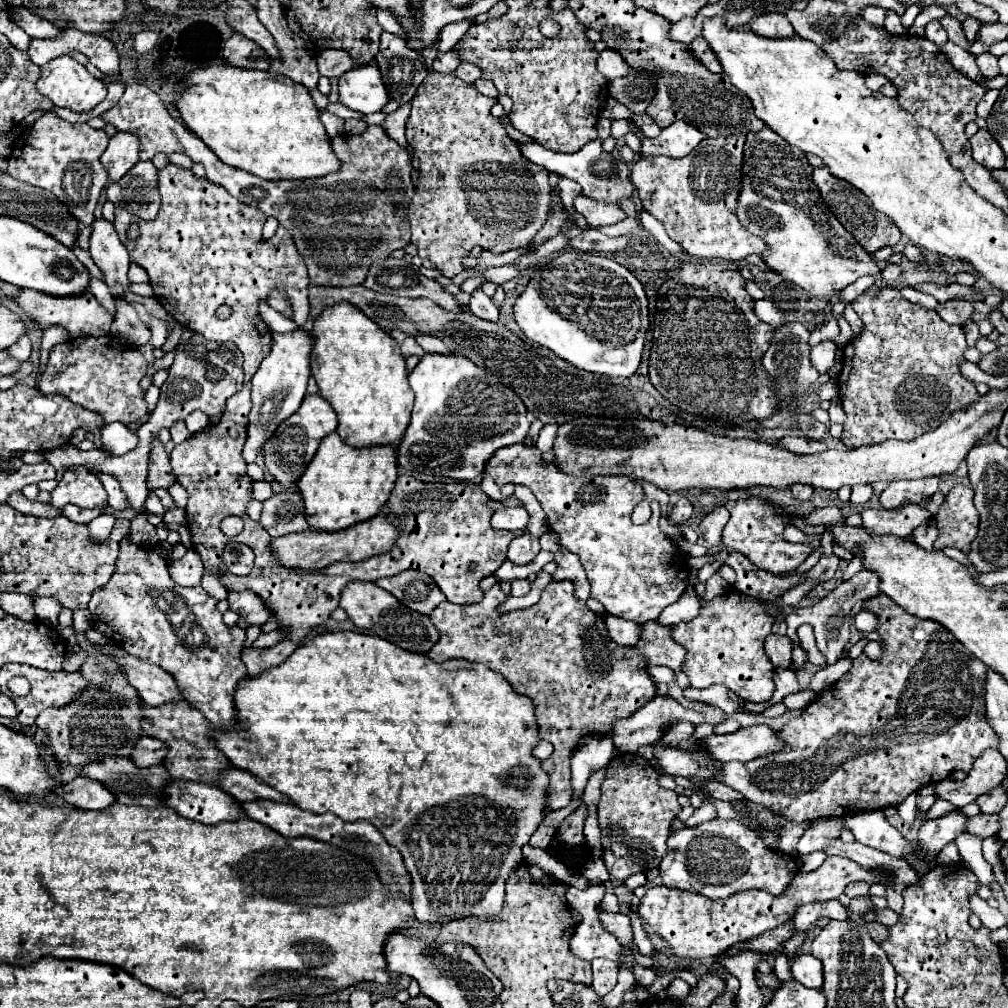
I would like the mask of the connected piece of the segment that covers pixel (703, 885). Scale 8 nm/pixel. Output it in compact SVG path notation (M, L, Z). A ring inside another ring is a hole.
M739 820L703 822L695 828L683 828L669 836L667 854L661 860L661 882L669 888L681 888L703 894L707 898L727 898L741 890L759 888L771 894L783 894L791 878L799 872L799 860L793 854L775 852L763 846ZM779 882L779 884L777 884Z

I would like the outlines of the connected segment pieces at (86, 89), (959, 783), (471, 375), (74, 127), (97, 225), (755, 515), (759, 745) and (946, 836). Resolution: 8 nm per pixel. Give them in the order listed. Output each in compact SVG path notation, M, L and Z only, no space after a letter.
M59 56L43 64L37 90L55 106L67 106L75 112L91 110L105 98L105 82L91 76L71 56Z
M989 750L981 754L965 780L941 780L935 784L935 794L943 800L949 800L953 806L963 808L969 802L975 802L977 796L1003 786L1007 776L1007 762L1003 758L989 760Z
M425 354L409 374L409 386L415 392L415 404L411 412L411 422L401 442L397 444L397 458L405 472L423 472L457 482L471 482L481 476L485 458L489 458L489 454L493 454L501 446L523 442L529 432L529 420L525 416L527 408L521 398L517 398L513 390L493 378L493 374L487 374L483 368L475 366L465 356Z
M45 112L31 128L27 128L13 142L13 152L9 156L7 172L13 174L13 178L21 178L33 186L41 186L45 190L51 190L57 198L61 198L61 202L65 202L65 206L69 206L69 212L77 220L81 220L83 224L89 226L95 220L93 212L95 212L95 206L99 202L101 190L107 184L107 170L103 168L103 164L99 160L107 144L109 144L109 136L105 134L105 130L93 130L87 124L71 124L53 112Z
M97 218L91 224L91 236L89 236L89 254L93 262L101 268L105 274L105 284L111 288L113 296L123 296L127 292L129 280L129 252L121 244L113 222L105 218Z
M749 496L741 500L729 500L725 506L729 508L731 518L723 530L721 542L723 546L729 546L745 554L753 566L779 576L779 574L793 572L795 568L799 568L807 560L807 556L813 552L809 544L787 542L783 538L783 532L789 526L789 516L775 502L761 496Z
M767 724L747 726L725 736L711 734L703 738L701 744L707 746L709 754L713 754L713 758L721 762L731 762L731 760L747 762L777 754L779 750L785 748L785 742L779 738L779 732L771 730Z
M953 810L941 818L925 820L923 826L919 828L919 848L929 858L933 850L941 850L947 842L963 834L965 824L967 824L967 816L963 810Z

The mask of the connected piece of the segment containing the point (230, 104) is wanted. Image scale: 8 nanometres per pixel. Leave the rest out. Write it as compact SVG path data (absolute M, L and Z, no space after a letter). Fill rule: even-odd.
M207 66L187 76L191 84L175 104L181 112L185 126L197 134L221 162L255 174L265 180L307 180L321 178L341 170L341 160L331 148L331 138L321 122L321 112L315 106L305 86L285 78L281 74L233 68L233 66Z

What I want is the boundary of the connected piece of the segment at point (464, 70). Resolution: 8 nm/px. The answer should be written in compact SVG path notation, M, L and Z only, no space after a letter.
M471 62L459 64L459 68L457 68L457 72L455 72L455 76L461 78L461 80L465 80L465 82L475 82L475 80L481 78L481 74L483 74L483 72L481 72L477 66L473 66Z

